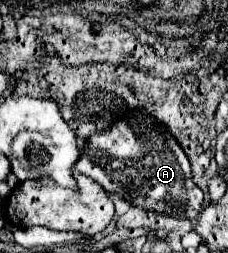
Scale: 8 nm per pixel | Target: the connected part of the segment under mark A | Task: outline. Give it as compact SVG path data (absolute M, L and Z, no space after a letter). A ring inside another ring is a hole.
M135 110L127 120L121 120L121 124L113 124L107 134L103 132L93 136L93 140L87 140L87 152L81 154L77 170L101 184L105 192L119 194L141 210L197 218L203 206L205 194L191 180L191 164L185 152L147 112Z

